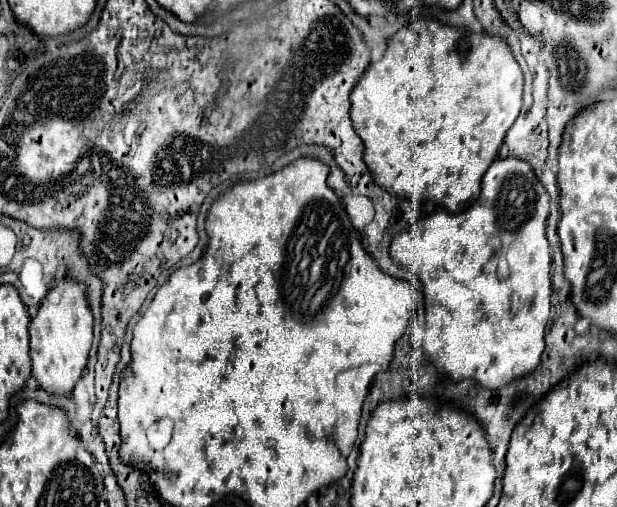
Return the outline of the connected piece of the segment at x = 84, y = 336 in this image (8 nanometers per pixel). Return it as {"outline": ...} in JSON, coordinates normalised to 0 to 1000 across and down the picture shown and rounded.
{"outline":[[[92,554],[47,637],[53,744],[79,775],[112,779],[125,759],[151,673],[151,621],[141,602],[141,570],[128,554]]]}

